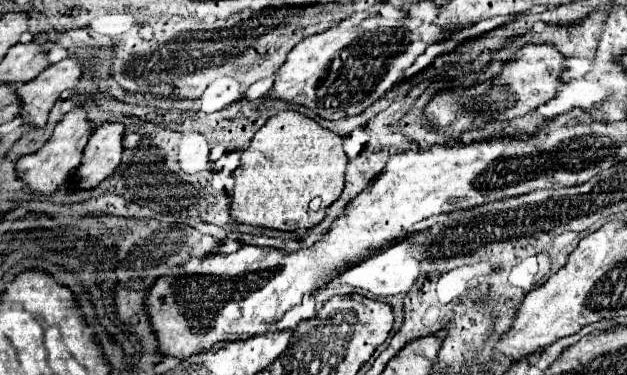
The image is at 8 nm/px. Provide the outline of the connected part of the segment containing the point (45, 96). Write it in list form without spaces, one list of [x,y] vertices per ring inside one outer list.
[[[68,56],[48,66],[34,80],[16,86],[16,94],[24,104],[22,114],[30,116],[30,124],[34,126],[46,124],[48,112],[54,106],[54,102],[60,98],[62,90],[78,86],[78,80],[86,70],[86,62],[88,62],[86,58]]]

